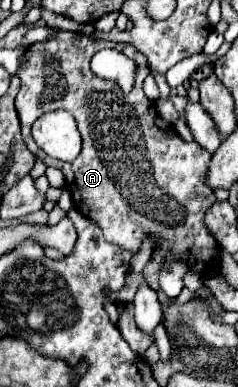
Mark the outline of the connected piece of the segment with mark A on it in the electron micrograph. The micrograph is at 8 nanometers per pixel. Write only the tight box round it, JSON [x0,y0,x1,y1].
[16,31,222,291]

